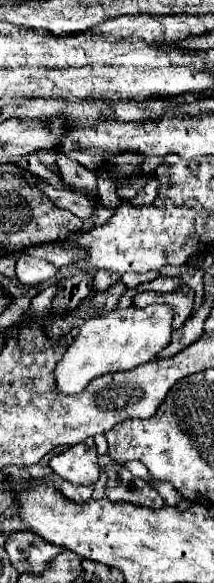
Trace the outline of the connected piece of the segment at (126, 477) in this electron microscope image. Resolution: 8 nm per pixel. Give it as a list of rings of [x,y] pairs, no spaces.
[[[109,464],[103,470],[109,476],[107,482],[107,498],[113,502],[131,502],[147,508],[161,508],[165,506],[163,498],[155,488],[151,488],[145,480],[135,478],[129,470],[125,470],[121,464]]]

